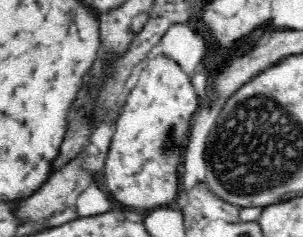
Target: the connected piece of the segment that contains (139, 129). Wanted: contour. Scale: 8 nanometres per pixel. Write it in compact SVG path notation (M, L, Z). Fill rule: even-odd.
M158 55L147 61L142 69L138 83L129 92L125 104L121 109L122 117L115 123L115 132L110 144L108 159L102 169L108 191L128 208L154 210L160 206L168 206L176 199L179 191L179 177L181 159L184 155L182 143L186 141L189 133L189 124L198 109L199 96L192 84L192 78L186 76L178 63L170 57Z

